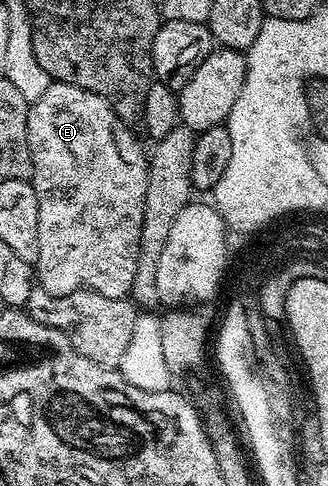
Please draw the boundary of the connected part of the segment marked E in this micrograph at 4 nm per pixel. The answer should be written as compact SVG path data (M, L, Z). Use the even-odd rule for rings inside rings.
M53 83L41 95L41 99L30 102L27 111L27 130L29 131L29 151L33 159L33 175L31 186L37 191L37 259L33 266L37 274L38 288L49 291L53 295L69 295L78 289L92 289L101 295L109 295L109 299L127 297L133 287L133 279L137 272L139 244L141 243L142 215L145 208L145 189L148 168L148 154L141 142L135 138L130 124L120 119L109 107L101 95L76 85Z

